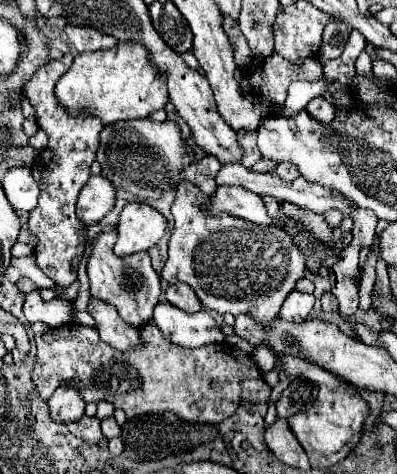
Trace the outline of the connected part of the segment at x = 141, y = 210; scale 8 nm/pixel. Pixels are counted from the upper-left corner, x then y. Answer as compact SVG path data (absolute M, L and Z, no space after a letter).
M129 203L119 215L115 253L125 257L131 253L147 251L157 245L167 227L167 219L157 209L143 203Z

